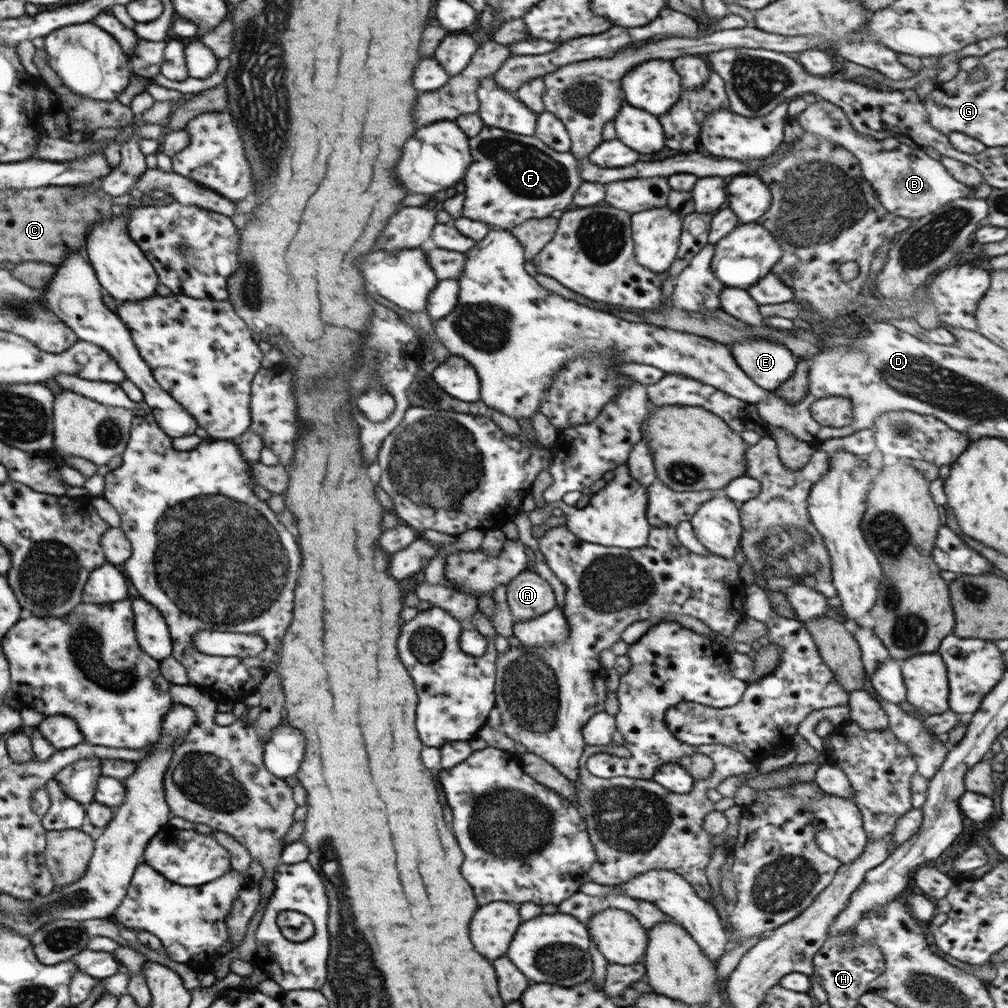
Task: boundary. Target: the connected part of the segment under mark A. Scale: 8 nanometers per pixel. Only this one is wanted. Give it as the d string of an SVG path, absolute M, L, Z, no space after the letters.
M521 571L506 584L505 599L514 621L527 620L556 606L549 584L534 571Z

